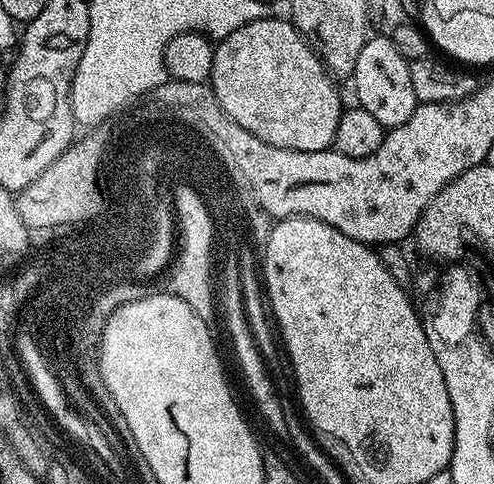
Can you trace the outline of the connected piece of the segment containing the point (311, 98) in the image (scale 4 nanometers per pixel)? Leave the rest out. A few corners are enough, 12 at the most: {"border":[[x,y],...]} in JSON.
{"border":[[293,22],[214,47],[208,84],[264,144],[334,145],[344,103]]}

